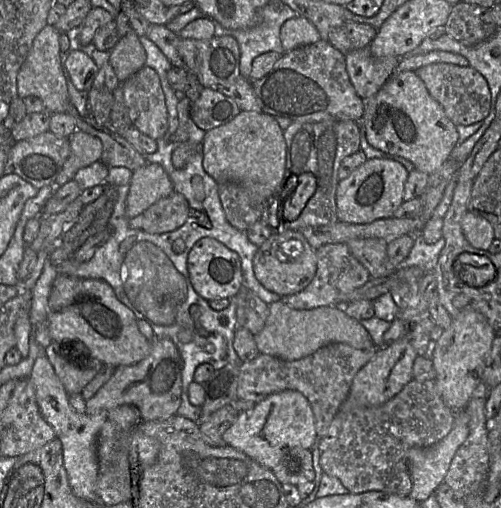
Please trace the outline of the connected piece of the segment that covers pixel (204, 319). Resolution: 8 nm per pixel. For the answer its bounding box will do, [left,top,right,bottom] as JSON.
[56,36,281,422]

